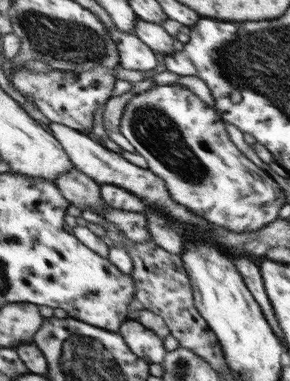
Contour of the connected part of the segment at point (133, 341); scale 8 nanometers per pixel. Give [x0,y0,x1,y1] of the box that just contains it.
[120,319,168,364]

